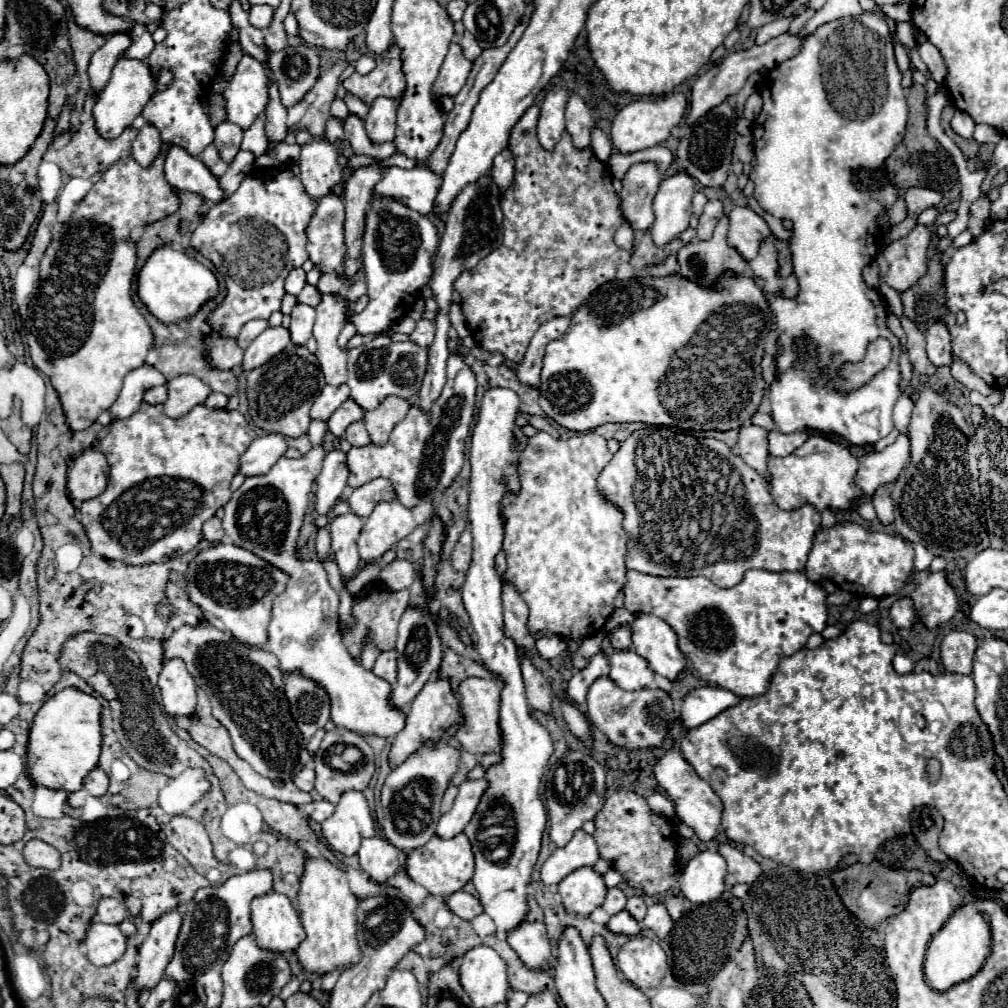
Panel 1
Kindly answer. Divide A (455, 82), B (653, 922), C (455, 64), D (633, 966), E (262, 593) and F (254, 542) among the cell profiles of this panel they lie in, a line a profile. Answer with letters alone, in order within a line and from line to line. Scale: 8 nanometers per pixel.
A C
B
D
E
F

